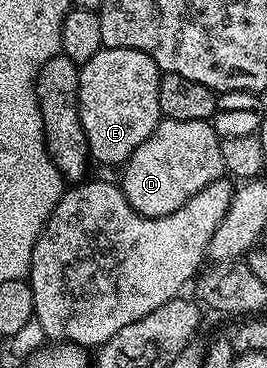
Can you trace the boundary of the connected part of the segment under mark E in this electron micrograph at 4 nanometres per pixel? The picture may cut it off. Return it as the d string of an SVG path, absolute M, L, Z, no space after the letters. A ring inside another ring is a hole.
M104 48L79 68L79 111L92 159L118 167L149 140L161 121L159 80L161 71L145 52L133 48Z

